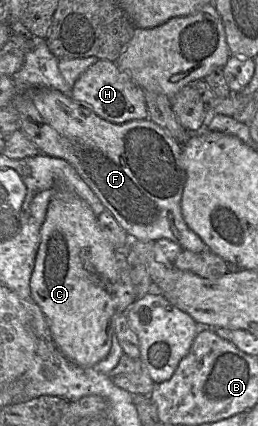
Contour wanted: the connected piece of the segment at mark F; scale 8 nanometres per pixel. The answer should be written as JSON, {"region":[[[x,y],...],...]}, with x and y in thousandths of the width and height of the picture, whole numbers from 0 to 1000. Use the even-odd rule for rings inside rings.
{"region":[[[190,207],[78,225],[62,251],[81,270],[78,305],[155,352],[151,362],[271,383],[488,542],[496,568],[643,559],[713,587],[810,587],[705,507],[702,465],[717,439],[709,350],[624,296],[581,279],[473,291],[422,286],[333,244]]]}

